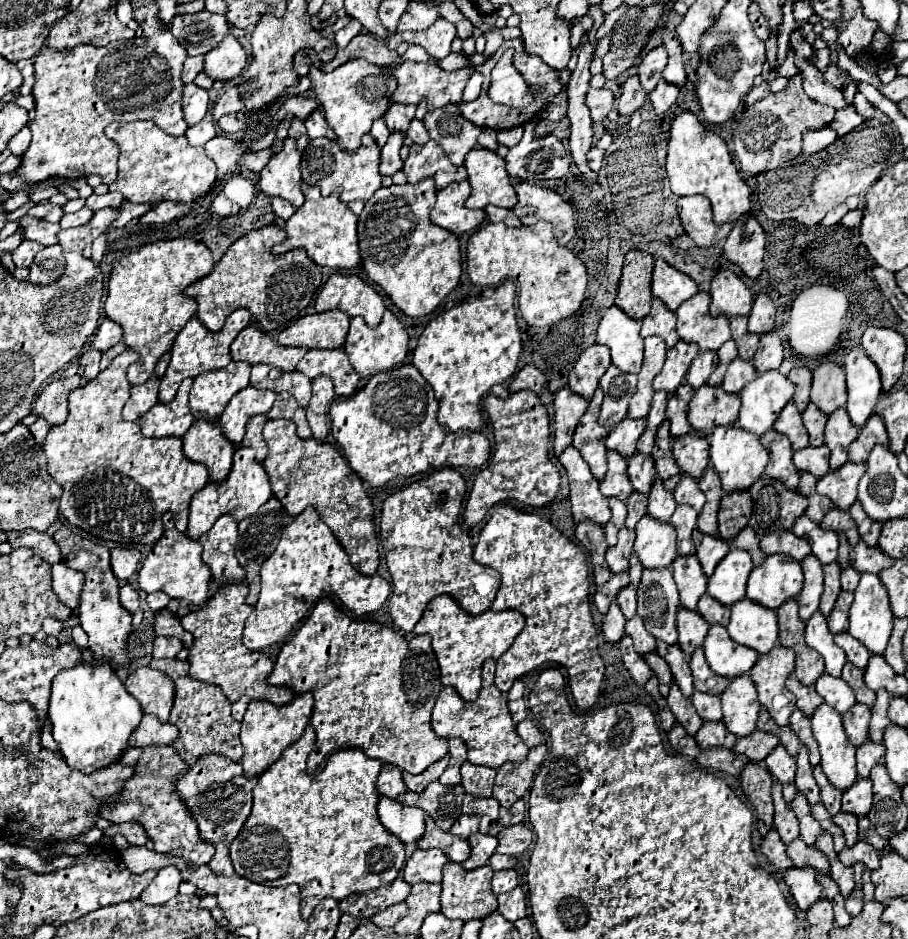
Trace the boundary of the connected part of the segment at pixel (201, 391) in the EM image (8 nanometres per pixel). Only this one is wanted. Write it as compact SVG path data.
M231 360L227 368L201 372L193 380L189 396L191 414L195 418L205 416L209 420L217 420L229 398L249 384L249 372L251 372L249 362L235 360Z

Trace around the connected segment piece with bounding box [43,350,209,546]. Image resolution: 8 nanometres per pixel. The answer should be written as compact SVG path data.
M125 350L113 358L107 370L85 386L79 386L69 394L69 418L65 424L53 426L43 442L43 450L49 464L49 474L63 486L59 512L77 528L103 538L121 542L125 546L133 544L155 544L163 534L161 516L165 512L179 514L179 530L187 530L189 502L191 496L209 482L209 472L199 462L189 462L183 454L181 438L145 438L137 422L127 422L121 418L121 410L129 400L131 384L125 378L127 368L137 362L139 354Z

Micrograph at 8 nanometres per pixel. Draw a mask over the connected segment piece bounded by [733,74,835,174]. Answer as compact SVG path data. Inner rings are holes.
M801 74L793 76L783 92L771 94L769 98L763 98L753 106L747 106L745 112L741 114L739 126L733 132L735 156L741 164L741 170L747 174L759 174L759 172L781 168L785 162L799 156L801 130L827 126L833 120L833 114L835 114L833 108L813 102L803 92Z

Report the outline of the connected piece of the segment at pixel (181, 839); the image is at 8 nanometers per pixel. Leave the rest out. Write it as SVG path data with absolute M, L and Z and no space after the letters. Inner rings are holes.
M147 746L137 762L137 774L125 784L125 802L117 802L113 810L105 810L103 818L121 824L121 822L137 822L145 828L147 836L153 840L157 852L173 854L185 858L191 866L201 866L211 860L215 854L215 846L203 842L197 834L197 824L189 818L185 804L177 794L173 794L173 776L185 772L187 764L179 758L179 754L171 746Z

